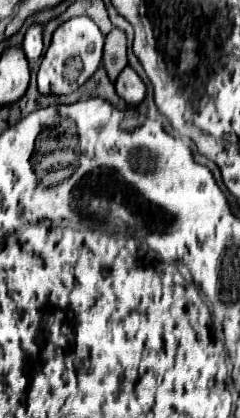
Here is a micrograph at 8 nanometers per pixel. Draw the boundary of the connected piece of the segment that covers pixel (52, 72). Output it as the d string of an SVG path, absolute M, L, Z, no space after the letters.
M72 17L64 21L52 35L52 43L46 49L40 69L38 69L38 91L42 95L68 95L76 91L86 79L98 69L102 61L102 47L104 35L100 29L90 21L90 17Z

